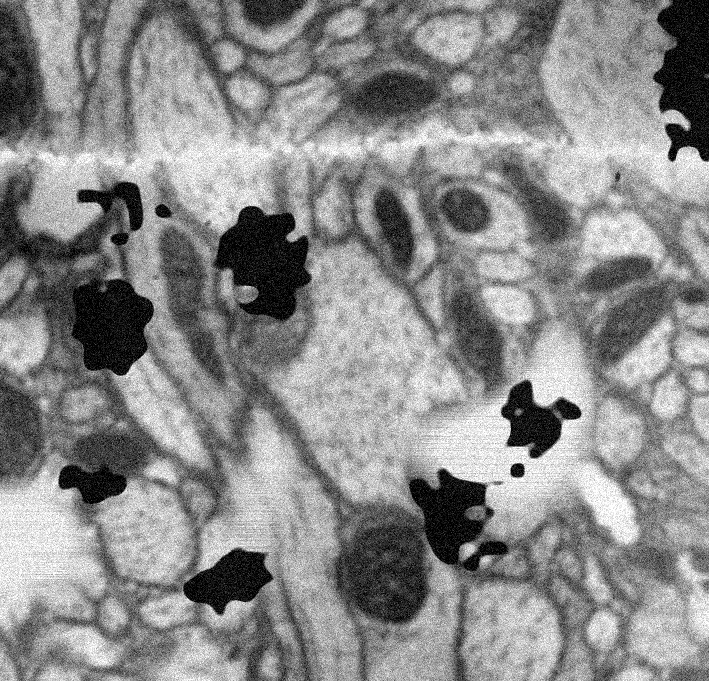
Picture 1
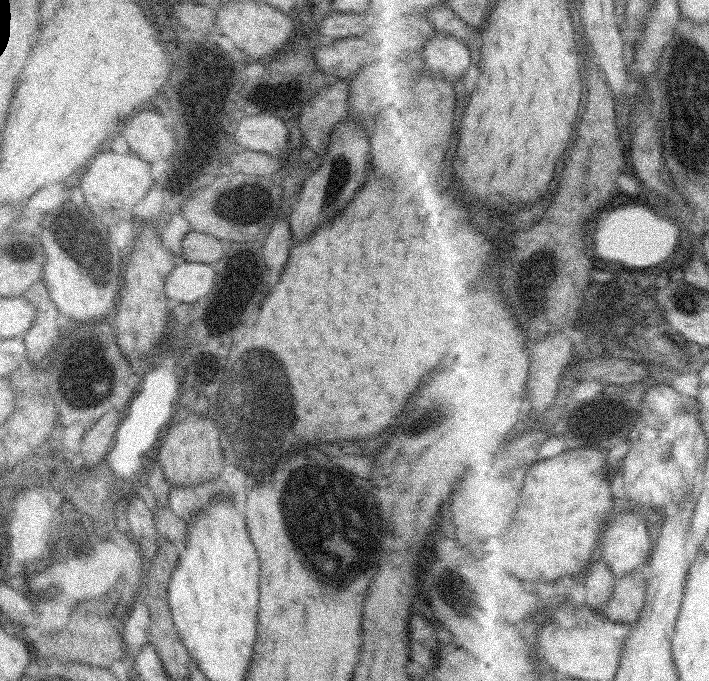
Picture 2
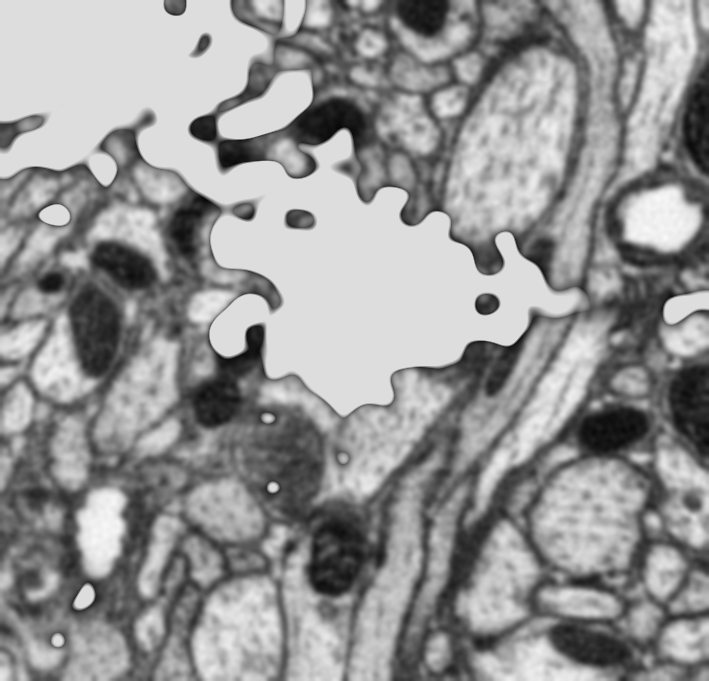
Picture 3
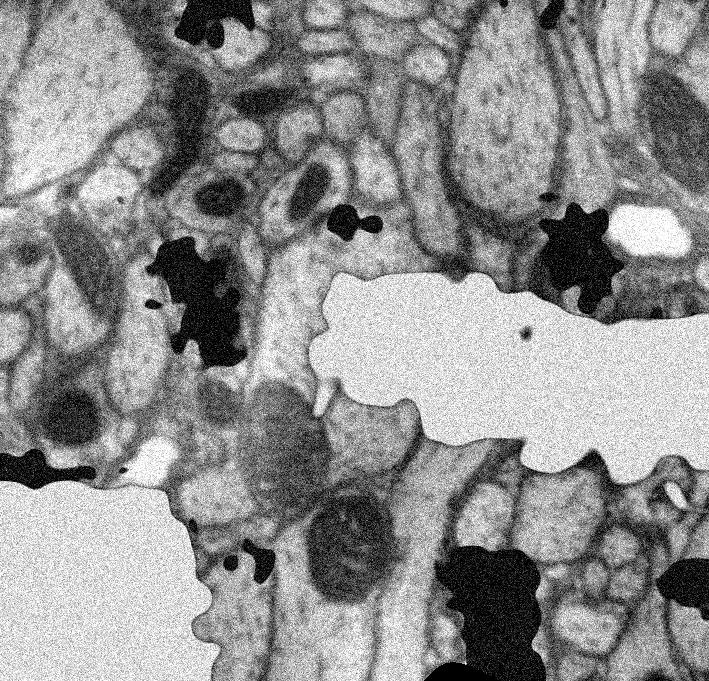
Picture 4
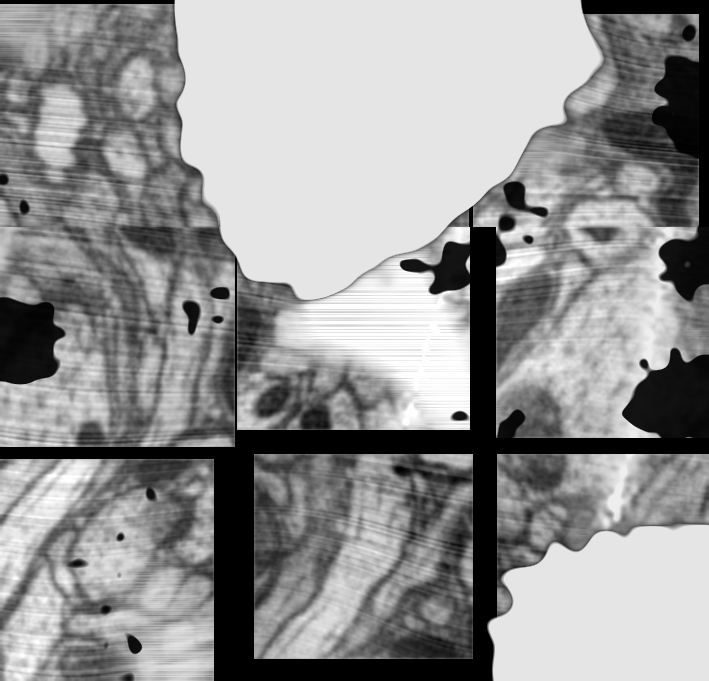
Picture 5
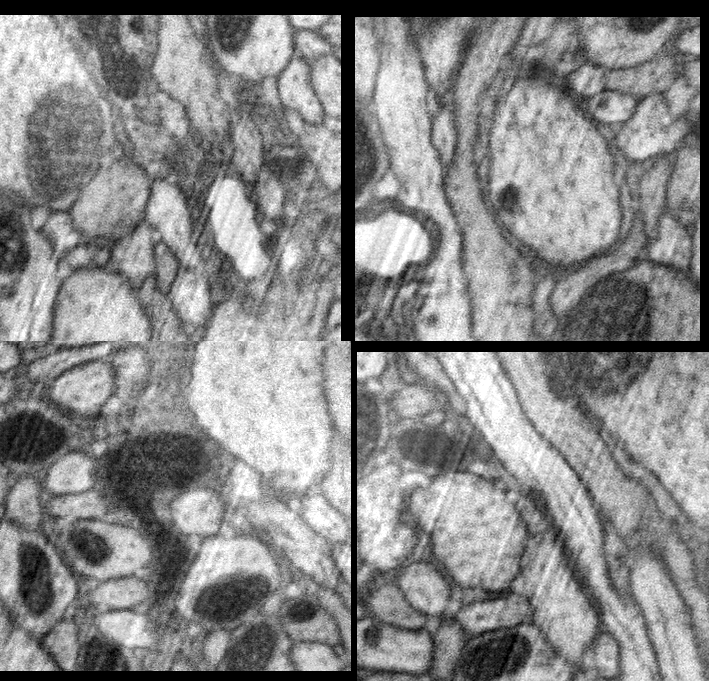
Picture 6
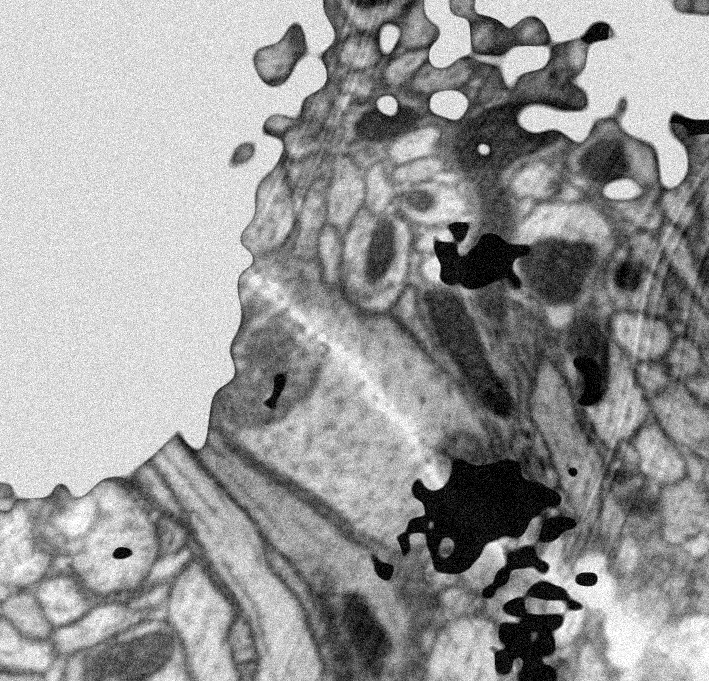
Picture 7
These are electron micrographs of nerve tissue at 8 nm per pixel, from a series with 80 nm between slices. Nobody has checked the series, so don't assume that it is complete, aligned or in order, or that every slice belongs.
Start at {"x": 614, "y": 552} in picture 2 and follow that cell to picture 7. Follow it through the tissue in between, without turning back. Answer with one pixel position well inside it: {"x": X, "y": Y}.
{"x": 61, "y": 603}

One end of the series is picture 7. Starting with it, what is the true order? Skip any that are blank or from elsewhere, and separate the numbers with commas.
7, 5, 6, 3, 1, 4, 2

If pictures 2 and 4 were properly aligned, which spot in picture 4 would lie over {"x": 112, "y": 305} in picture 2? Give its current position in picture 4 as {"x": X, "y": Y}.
{"x": 105, "y": 317}

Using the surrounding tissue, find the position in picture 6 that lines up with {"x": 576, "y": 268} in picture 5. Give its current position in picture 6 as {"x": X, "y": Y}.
{"x": 59, "y": 645}

